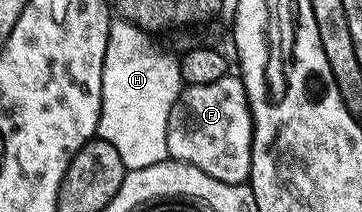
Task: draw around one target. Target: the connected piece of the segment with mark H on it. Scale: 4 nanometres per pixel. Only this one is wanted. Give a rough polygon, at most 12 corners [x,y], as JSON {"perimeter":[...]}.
{"perimeter":[[109,23],[96,137],[126,170],[169,158],[180,61]]}

